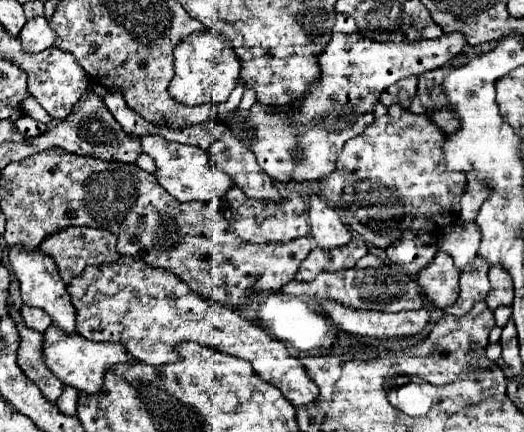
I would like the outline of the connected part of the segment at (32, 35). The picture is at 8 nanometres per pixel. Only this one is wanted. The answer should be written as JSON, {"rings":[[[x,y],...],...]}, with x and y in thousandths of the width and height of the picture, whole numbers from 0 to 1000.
{"rings":[[[65,39],[46,58],[46,67],[38,76],[38,90],[42,90],[42,109],[50,118],[73,123],[73,118],[84,118],[84,113],[99,109],[99,100],[107,95],[107,76],[92,58],[88,39]]]}

